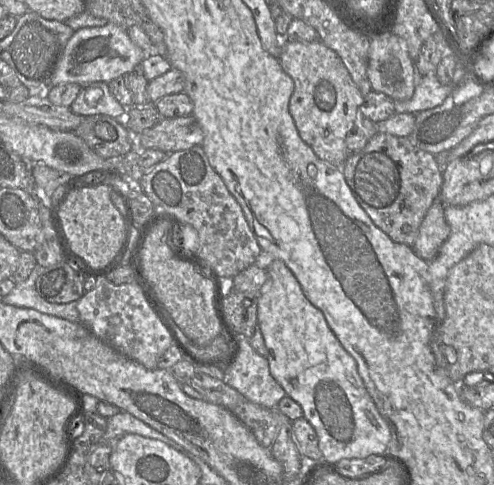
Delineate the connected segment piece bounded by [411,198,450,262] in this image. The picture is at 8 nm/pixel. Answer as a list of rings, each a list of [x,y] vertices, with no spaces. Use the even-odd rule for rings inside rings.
[[[437,198],[428,209],[419,228],[418,236],[411,247],[421,259],[432,261],[450,234],[450,227],[444,216],[445,206]]]

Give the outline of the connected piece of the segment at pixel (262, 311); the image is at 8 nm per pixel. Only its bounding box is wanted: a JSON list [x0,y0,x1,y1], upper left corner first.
[253,251,391,464]

